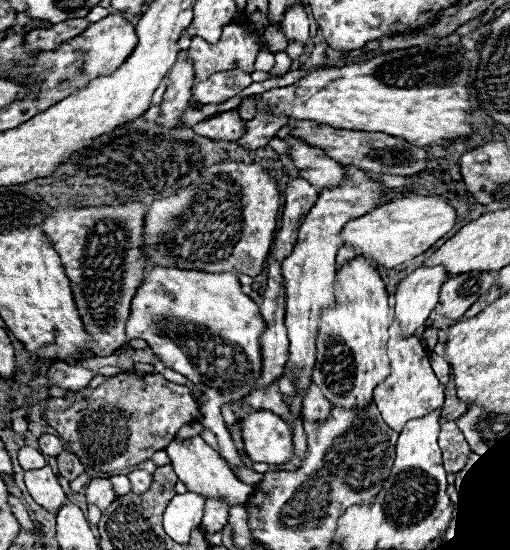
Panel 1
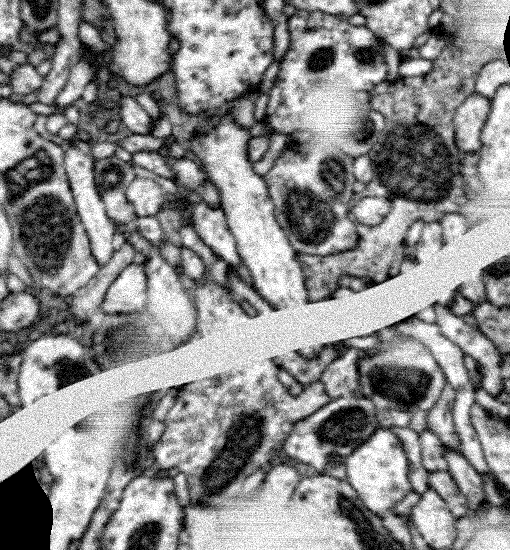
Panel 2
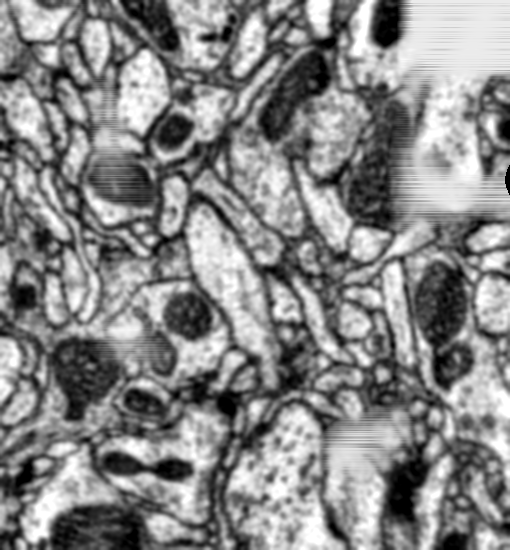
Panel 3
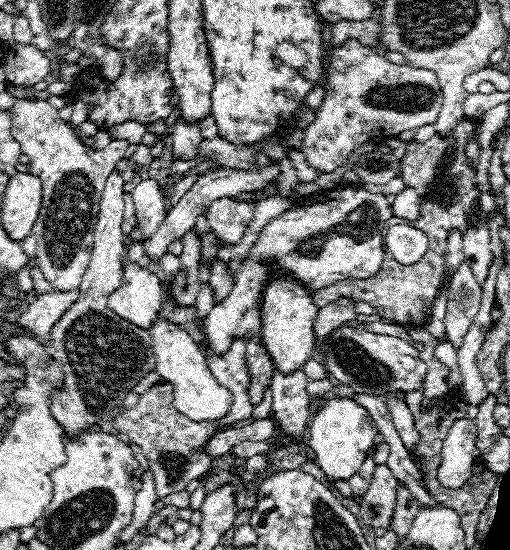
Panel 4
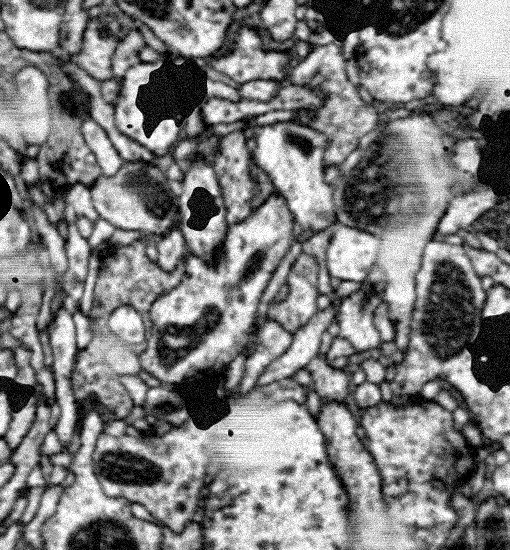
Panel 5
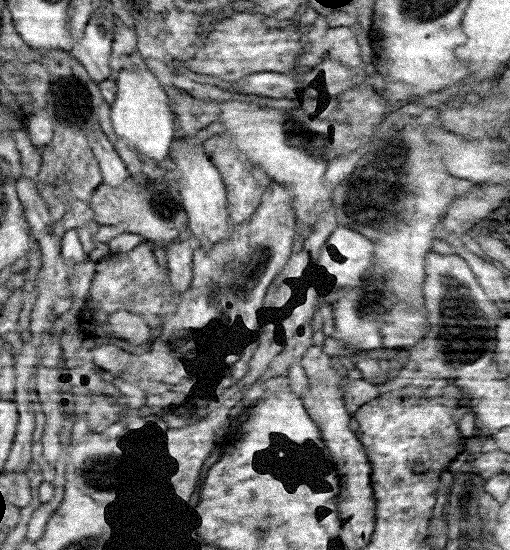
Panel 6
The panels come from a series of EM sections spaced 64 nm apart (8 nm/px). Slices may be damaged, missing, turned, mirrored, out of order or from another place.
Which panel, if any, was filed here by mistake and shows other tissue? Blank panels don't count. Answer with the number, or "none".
1

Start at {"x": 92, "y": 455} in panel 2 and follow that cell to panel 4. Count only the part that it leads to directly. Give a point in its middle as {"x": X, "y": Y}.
{"x": 20, "y": 485}

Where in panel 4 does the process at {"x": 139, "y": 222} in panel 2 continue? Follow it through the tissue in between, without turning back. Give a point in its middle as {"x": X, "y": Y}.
{"x": 128, "y": 222}

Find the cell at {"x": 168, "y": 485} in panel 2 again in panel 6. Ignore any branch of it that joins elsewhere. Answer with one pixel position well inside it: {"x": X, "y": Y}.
{"x": 417, "y": 21}

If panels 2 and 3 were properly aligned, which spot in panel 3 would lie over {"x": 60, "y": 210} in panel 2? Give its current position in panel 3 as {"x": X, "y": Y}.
{"x": 426, "y": 318}

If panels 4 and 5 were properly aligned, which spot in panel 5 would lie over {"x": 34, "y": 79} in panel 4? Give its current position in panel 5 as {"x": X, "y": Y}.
{"x": 507, "y": 464}

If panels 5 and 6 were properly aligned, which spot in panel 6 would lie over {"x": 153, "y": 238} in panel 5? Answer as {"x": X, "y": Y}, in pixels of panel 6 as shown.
{"x": 160, "y": 239}

